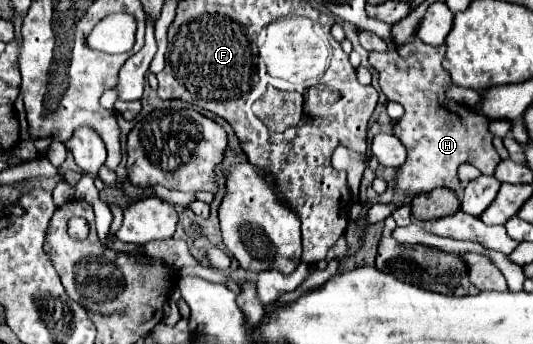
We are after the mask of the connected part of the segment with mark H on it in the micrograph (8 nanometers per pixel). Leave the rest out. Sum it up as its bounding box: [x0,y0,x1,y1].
[369,42,501,196]

